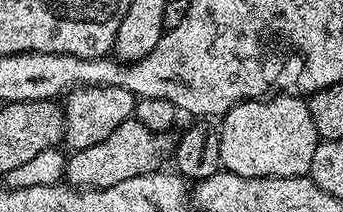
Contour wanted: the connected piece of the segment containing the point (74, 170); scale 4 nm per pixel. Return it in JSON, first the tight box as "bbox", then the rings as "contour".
{"bbox":[63,120,174,189],"contour":[[[130,120],[122,123],[102,143],[94,147],[77,149],[67,158],[64,166],[63,180],[73,187],[81,189],[101,189],[114,187],[125,179],[138,179],[138,175],[157,172],[164,160],[174,153],[174,141],[167,132],[156,132],[147,129],[140,121]]]}

